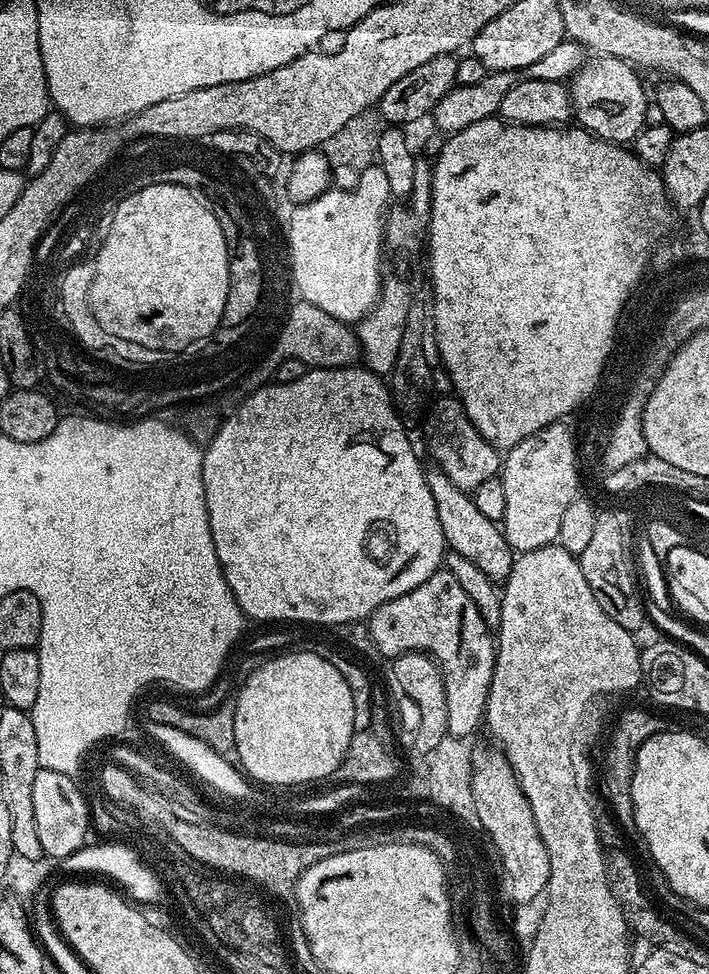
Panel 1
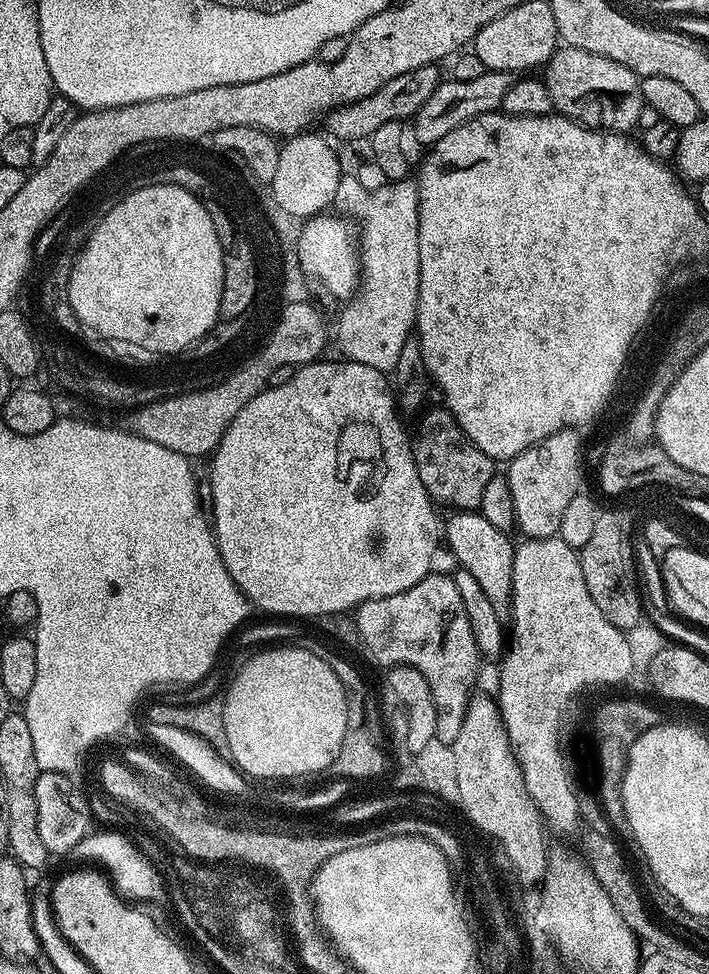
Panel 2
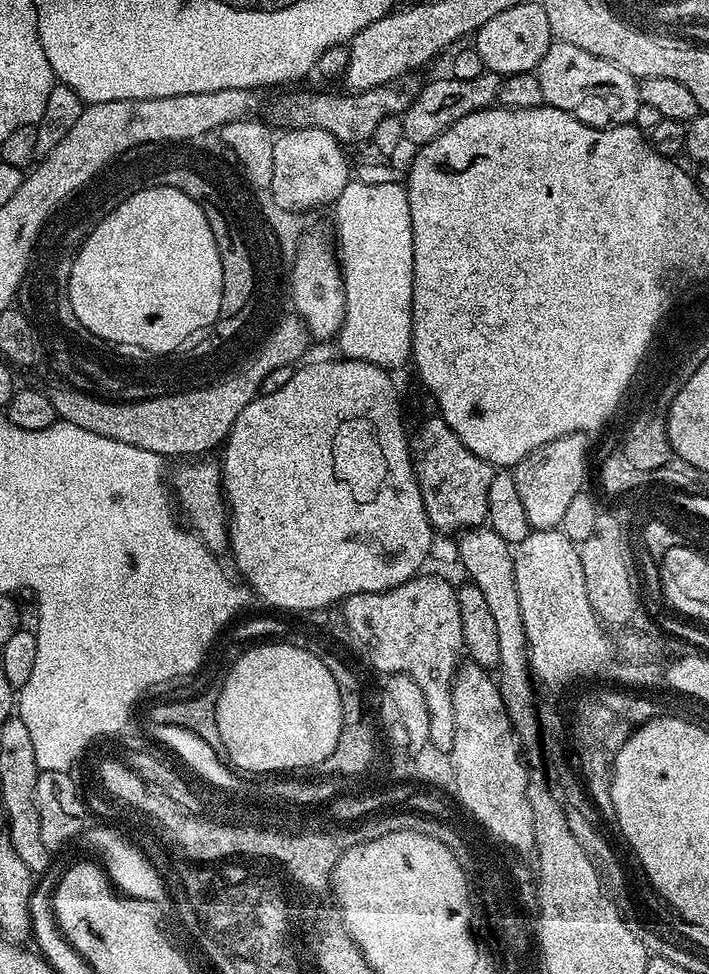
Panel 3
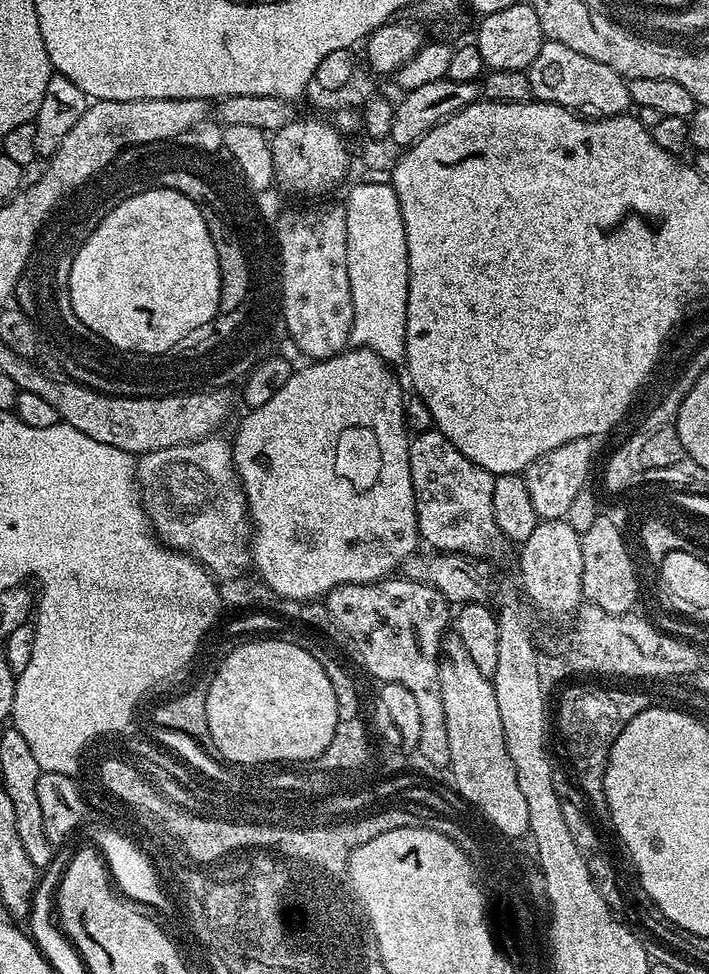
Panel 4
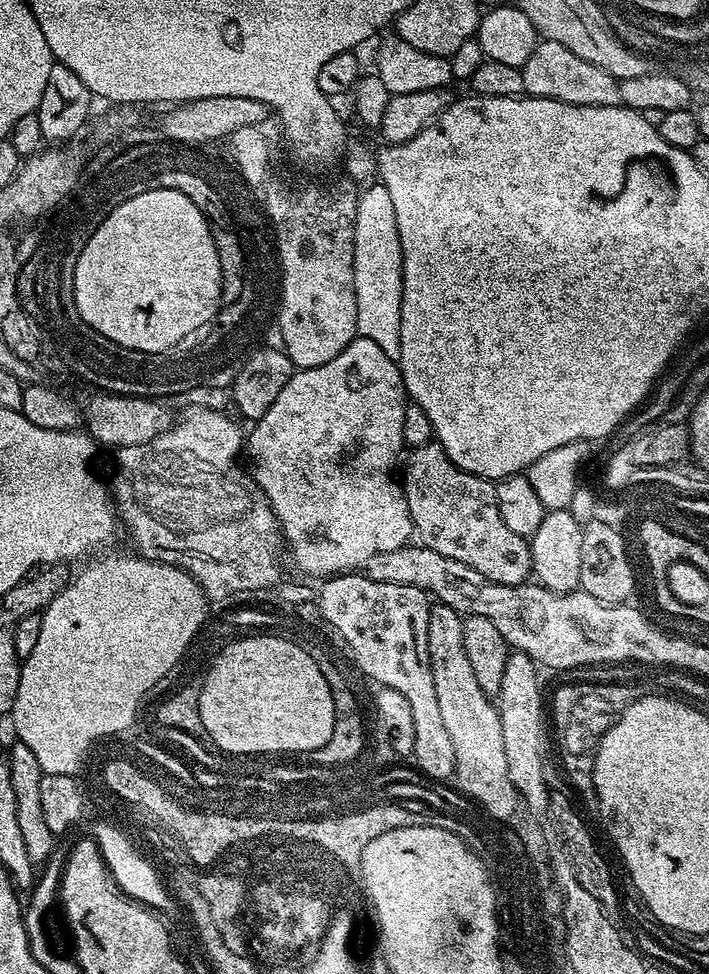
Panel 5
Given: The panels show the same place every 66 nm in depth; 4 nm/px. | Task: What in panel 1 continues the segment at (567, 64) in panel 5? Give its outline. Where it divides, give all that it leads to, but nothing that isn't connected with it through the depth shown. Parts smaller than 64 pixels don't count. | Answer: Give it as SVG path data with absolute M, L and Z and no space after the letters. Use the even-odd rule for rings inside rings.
M613 56L592 58L584 63L570 80L572 111L579 127L612 144L631 145L645 128L646 108L650 103L639 74L628 61L615 60Z

